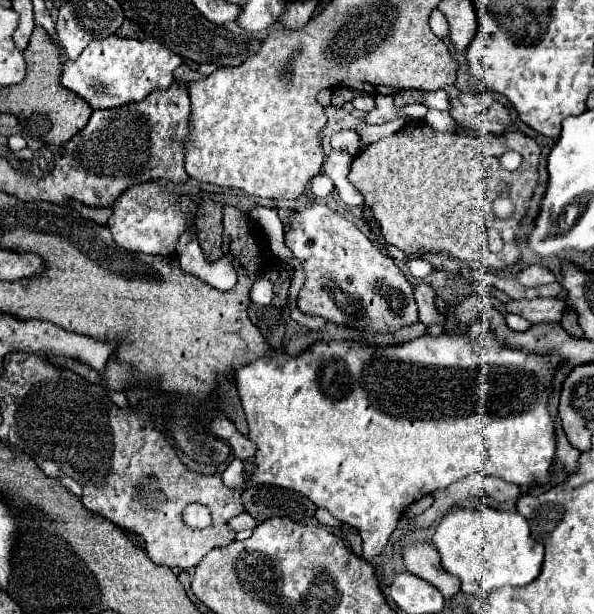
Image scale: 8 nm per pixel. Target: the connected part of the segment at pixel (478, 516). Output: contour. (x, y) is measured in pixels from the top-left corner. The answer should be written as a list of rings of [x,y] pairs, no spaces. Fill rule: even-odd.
[[[458,509],[442,517],[432,537],[432,545],[440,553],[440,565],[446,573],[460,579],[460,591],[466,595],[486,595],[498,587],[524,587],[532,583],[542,571],[544,547],[530,535],[528,521],[518,513],[494,511],[494,509]]]

